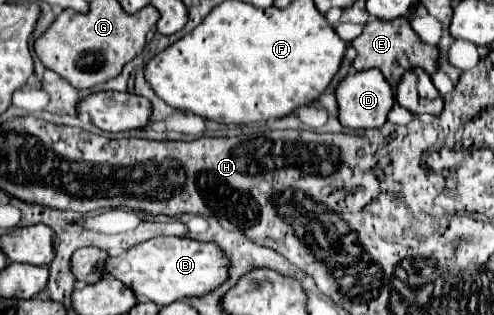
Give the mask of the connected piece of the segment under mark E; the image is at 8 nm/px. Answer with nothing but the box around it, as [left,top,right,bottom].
[351,18,439,88]

